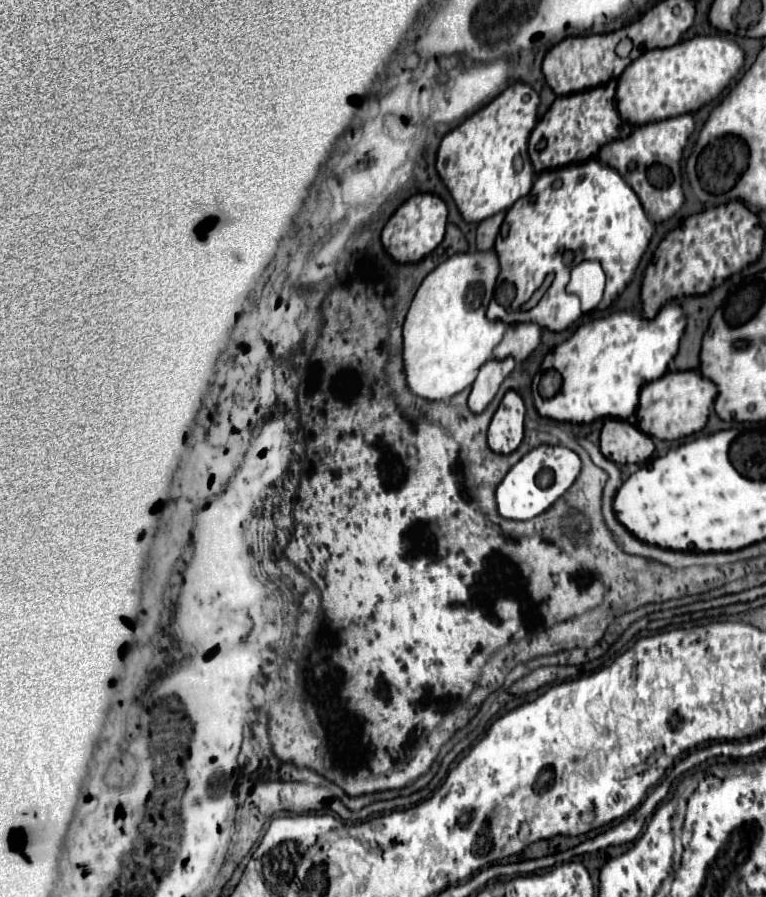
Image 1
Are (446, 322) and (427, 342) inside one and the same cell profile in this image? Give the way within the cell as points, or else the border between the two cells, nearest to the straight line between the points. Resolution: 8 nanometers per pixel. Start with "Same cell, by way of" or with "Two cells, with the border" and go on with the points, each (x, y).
Same cell, by way of (440, 335)

